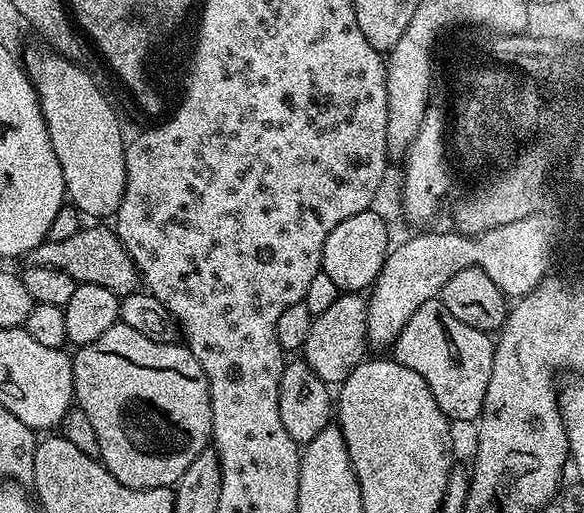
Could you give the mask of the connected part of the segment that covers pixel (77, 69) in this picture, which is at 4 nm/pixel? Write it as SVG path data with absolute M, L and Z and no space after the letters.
M50 49L27 50L21 54L21 61L27 71L28 78L35 84L35 95L39 98L39 107L49 132L49 140L53 144L53 152L57 156L57 164L61 164L61 176L67 189L66 197L70 205L80 215L91 220L107 220L119 209L127 173L125 172L125 137L119 122L115 119L115 110L111 102L99 91L99 86L86 74L84 67L78 62L71 62L62 54Z

